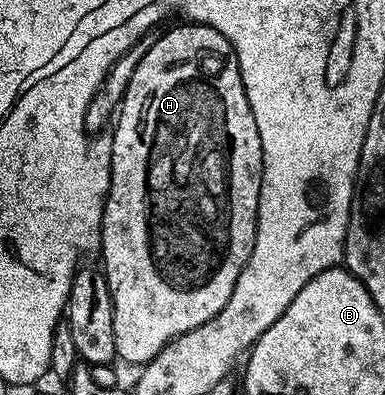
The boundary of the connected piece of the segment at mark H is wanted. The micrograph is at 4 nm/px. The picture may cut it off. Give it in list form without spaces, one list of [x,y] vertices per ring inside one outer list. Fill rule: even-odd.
[[[187,22],[186,27],[174,27],[161,32],[155,44],[144,54],[143,60],[128,81],[121,106],[116,112],[113,124],[114,135],[110,139],[110,192],[106,195],[106,208],[102,218],[101,270],[104,272],[114,306],[113,328],[115,330],[116,355],[126,363],[145,365],[160,353],[166,345],[182,334],[196,330],[211,321],[228,305],[232,289],[248,261],[254,248],[254,234],[258,228],[258,198],[262,188],[262,146],[248,97],[244,93],[242,74],[238,68],[238,58],[232,45],[216,29],[205,27],[203,23]]]

